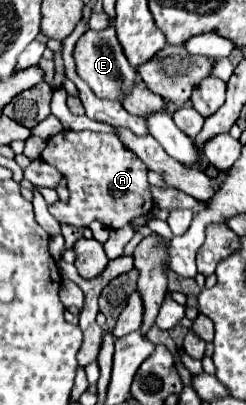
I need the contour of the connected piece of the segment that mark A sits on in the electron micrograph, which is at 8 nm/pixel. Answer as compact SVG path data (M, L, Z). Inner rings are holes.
M60 131L50 137L46 149L40 155L46 163L56 167L70 189L68 201L56 201L48 205L50 215L58 223L82 229L92 221L100 221L108 229L120 229L132 219L142 217L154 209L150 195L150 183L146 179L148 167L128 151L116 135L94 131Z

